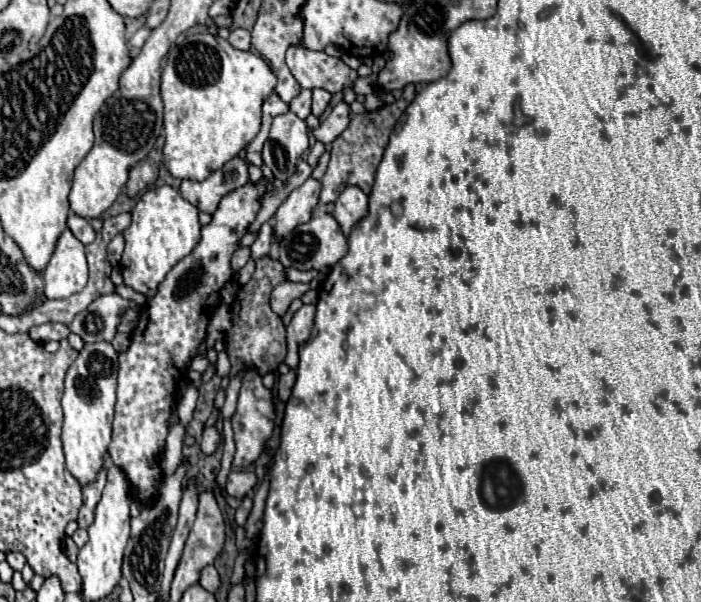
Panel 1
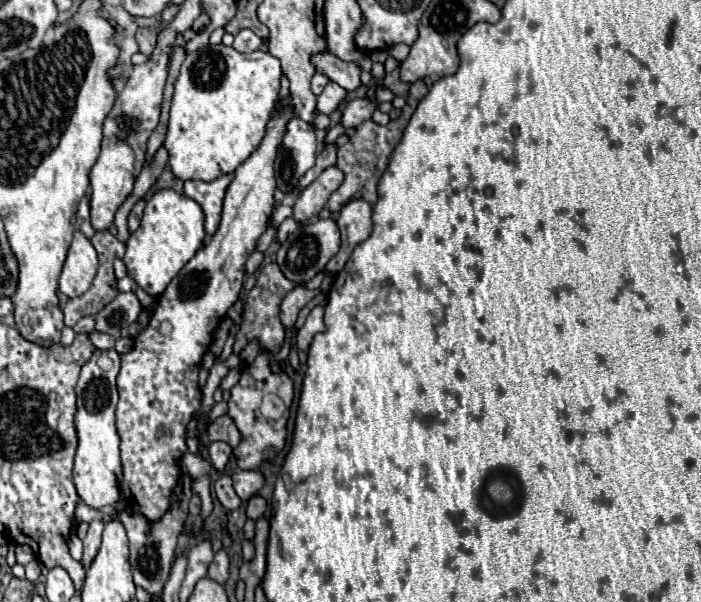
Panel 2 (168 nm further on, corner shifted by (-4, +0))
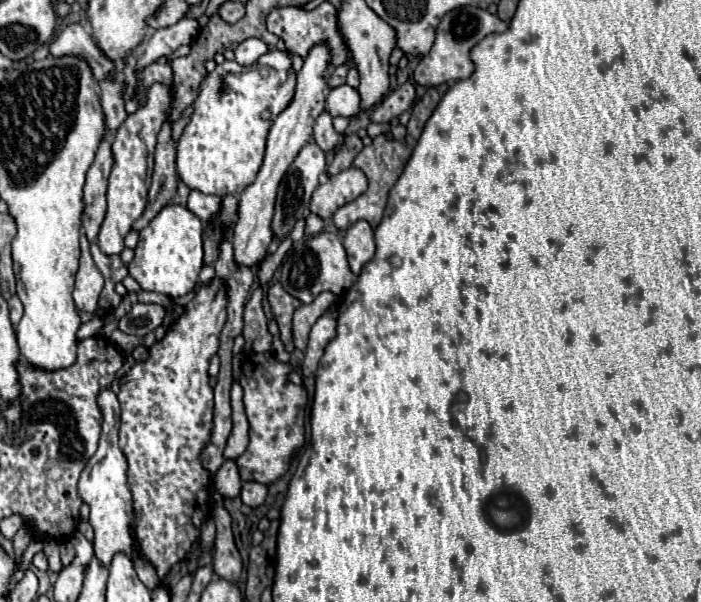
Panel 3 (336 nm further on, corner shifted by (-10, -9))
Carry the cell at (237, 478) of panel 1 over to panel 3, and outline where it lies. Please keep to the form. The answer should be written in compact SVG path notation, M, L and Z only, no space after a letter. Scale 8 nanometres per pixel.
M244 482L244 484L242 484L240 498L242 498L242 502L244 502L246 506L256 508L256 506L260 506L260 504L264 502L266 492L268 492L268 488L266 488L264 484L258 484L258 482Z

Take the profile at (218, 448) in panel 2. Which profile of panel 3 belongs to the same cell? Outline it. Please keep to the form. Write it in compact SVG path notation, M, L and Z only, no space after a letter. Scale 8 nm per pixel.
M226 460L214 476L214 486L224 498L234 498L240 494L240 476L234 460Z

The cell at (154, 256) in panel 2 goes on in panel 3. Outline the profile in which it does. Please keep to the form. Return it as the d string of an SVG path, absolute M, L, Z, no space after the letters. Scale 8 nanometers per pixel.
M180 204L164 206L140 232L136 256L128 264L130 276L144 290L166 294L172 300L192 292L198 282L198 274L204 258L202 230L204 230L202 222L186 206Z

